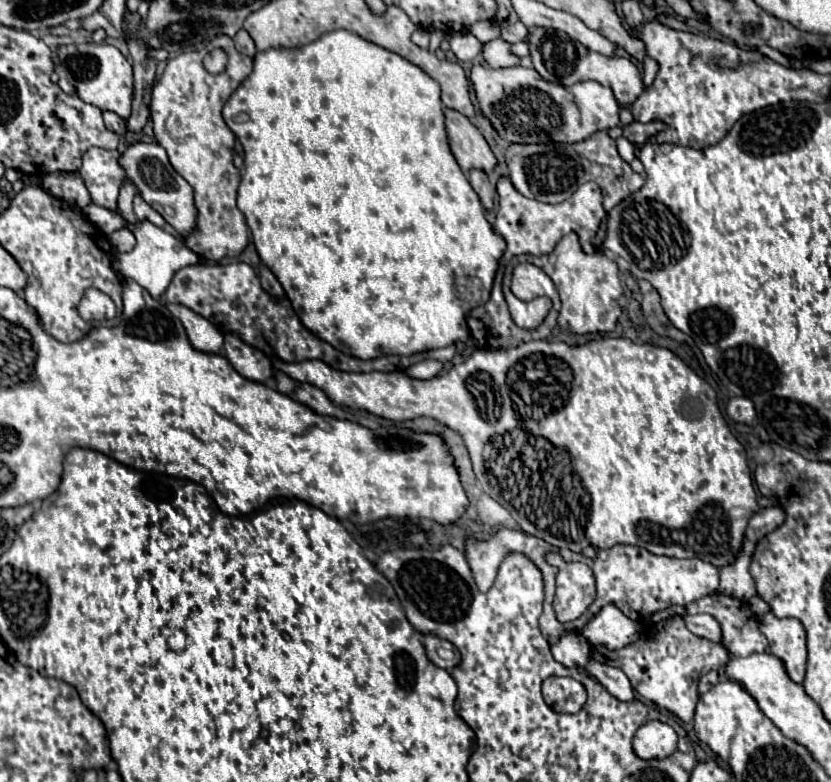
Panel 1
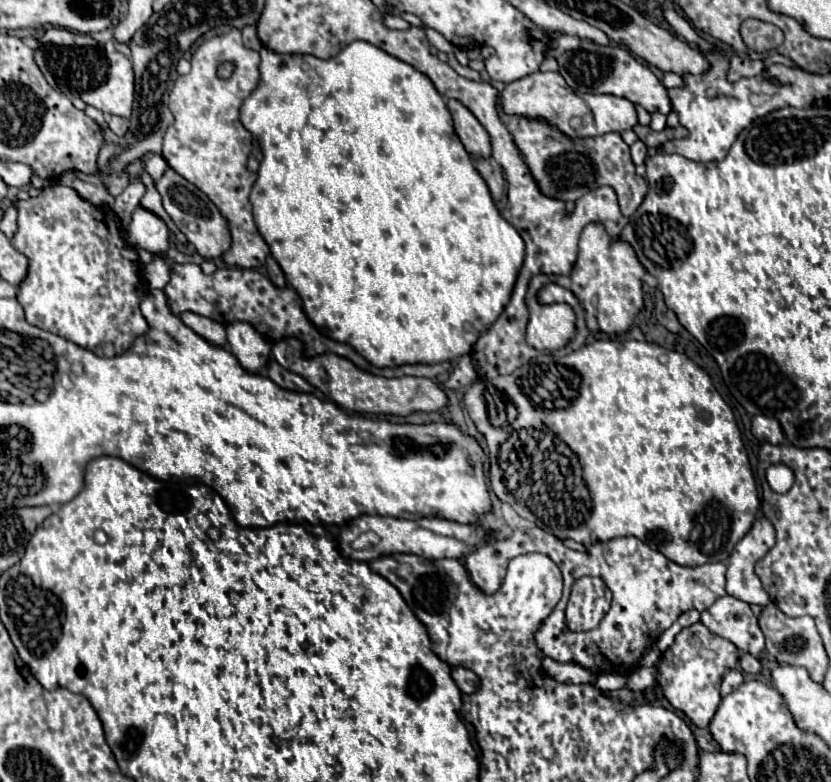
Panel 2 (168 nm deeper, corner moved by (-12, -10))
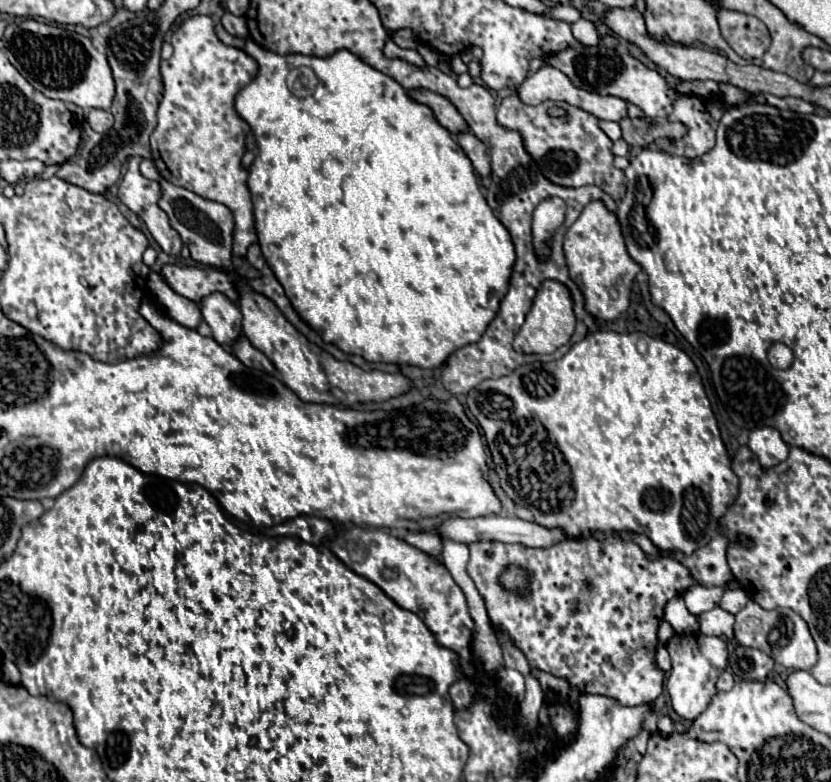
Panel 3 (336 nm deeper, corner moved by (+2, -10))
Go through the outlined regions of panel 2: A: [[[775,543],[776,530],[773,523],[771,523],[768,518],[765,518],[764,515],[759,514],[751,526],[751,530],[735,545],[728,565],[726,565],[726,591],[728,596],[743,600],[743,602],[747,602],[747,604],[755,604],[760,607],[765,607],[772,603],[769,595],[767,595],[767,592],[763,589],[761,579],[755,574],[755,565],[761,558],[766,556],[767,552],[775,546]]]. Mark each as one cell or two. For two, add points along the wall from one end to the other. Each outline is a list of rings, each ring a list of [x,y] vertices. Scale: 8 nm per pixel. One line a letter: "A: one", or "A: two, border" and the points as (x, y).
A: one

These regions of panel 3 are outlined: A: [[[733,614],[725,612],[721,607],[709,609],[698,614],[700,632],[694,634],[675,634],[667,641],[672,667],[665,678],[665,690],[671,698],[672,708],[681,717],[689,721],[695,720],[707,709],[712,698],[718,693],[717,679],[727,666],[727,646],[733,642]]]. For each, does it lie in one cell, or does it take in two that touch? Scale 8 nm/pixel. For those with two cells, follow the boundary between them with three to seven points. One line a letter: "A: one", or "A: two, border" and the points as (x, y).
A: two, border (699, 632), (707, 635), (716, 635), (730, 642)

